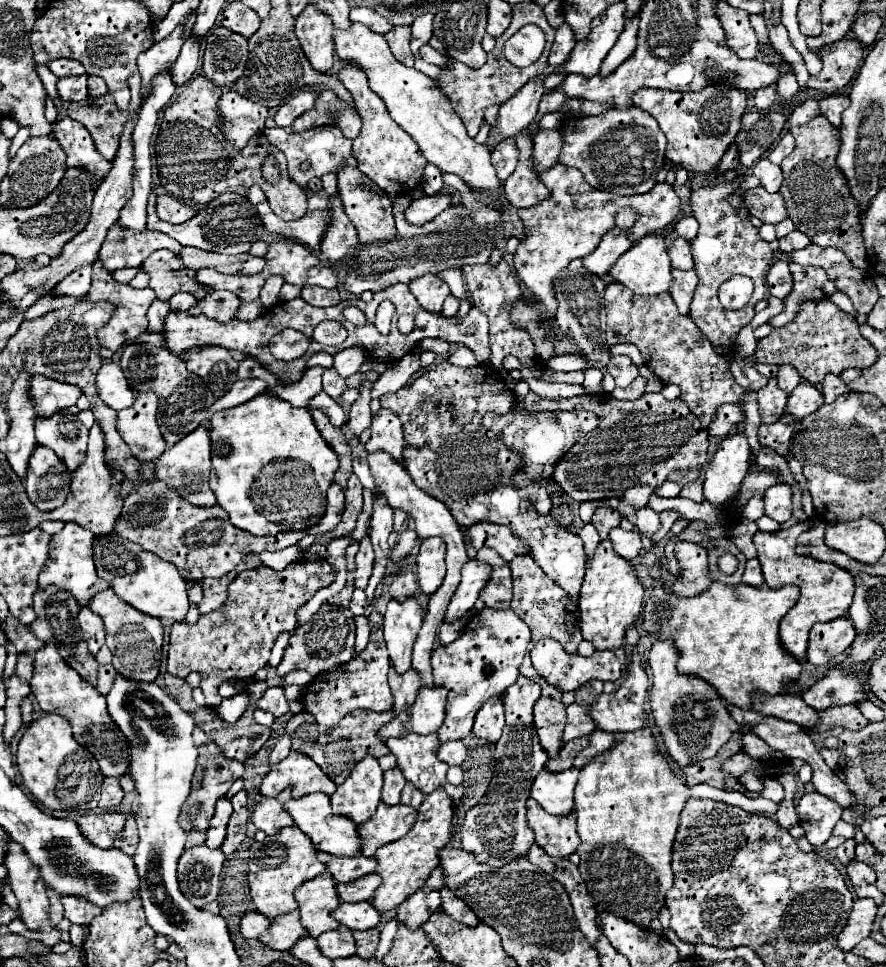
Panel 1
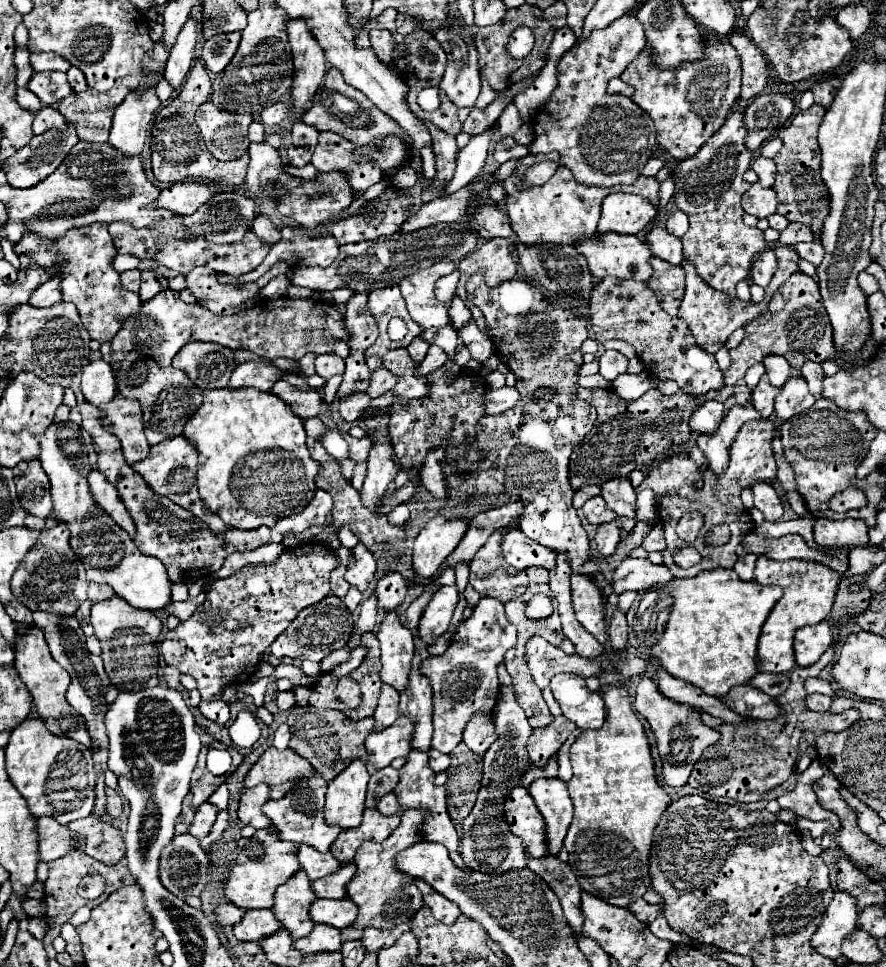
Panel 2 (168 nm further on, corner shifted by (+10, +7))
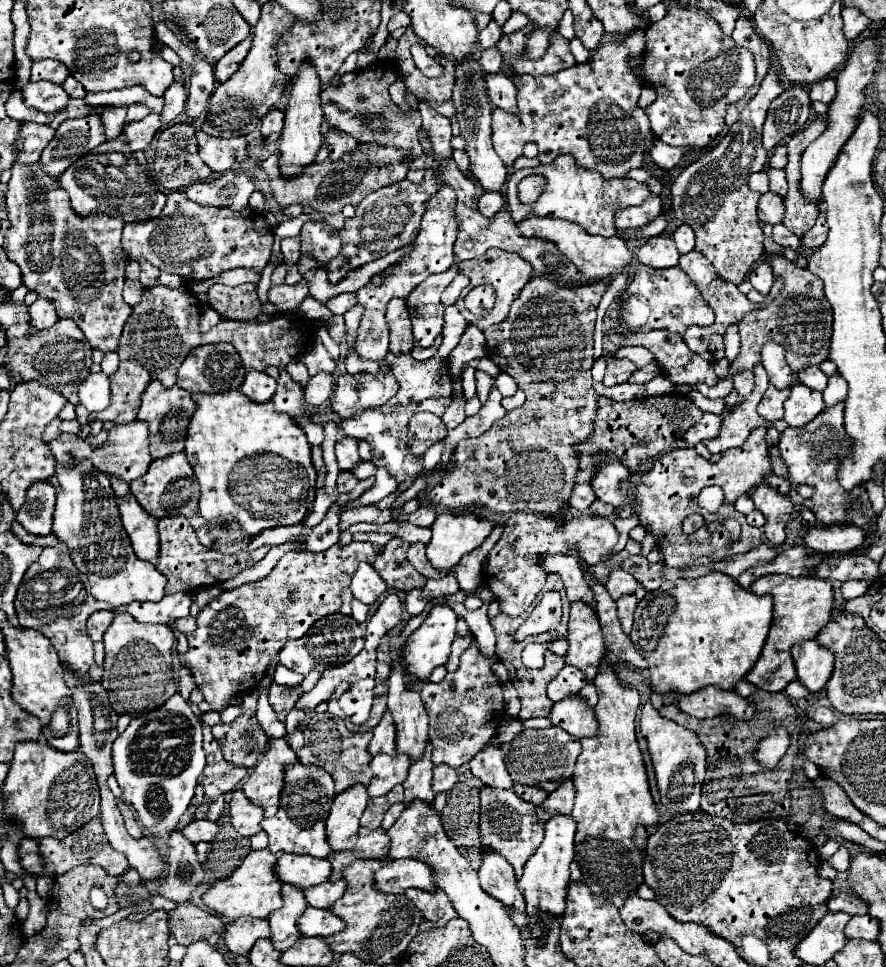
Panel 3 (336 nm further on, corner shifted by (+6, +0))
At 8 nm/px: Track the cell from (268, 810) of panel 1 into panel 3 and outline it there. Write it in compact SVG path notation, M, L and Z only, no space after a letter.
M234 791L230 797L230 819L240 835L252 837L262 831L260 821L264 819L264 811L260 805L250 801L244 791Z

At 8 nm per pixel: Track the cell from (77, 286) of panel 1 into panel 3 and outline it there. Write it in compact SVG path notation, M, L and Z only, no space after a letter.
M36 299L30 305L30 321L36 329L48 329L58 321L58 315L54 311L54 303L48 299Z

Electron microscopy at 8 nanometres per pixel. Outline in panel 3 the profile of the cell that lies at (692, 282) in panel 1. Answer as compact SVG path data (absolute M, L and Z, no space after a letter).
M638 265L636 275L626 289L624 305L620 311L620 319L624 321L626 331L642 331L648 333L652 329L668 329L672 333L684 333L688 325L710 325L714 323L712 309L704 303L698 289L690 283L686 273L680 267L670 269L652 269L646 265Z

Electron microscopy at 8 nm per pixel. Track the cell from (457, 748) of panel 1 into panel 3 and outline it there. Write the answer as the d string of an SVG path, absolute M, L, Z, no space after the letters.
M444 763L434 767L434 777L432 777L432 789L434 789L434 793L450 791L454 783L456 783L456 769L446 767Z

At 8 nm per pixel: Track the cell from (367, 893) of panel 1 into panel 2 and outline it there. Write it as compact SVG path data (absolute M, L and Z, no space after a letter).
M348 862L348 864L342 864L340 870L328 874L322 880L312 882L310 886L318 898L344 898L346 896L344 888L354 878L354 874L356 874L356 866L354 862Z

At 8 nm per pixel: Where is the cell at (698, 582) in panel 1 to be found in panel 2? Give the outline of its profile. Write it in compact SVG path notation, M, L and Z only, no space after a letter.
M626 558L612 574L614 594L622 594L626 590L644 590L654 584L666 584L672 580L668 566L656 566L650 560Z

